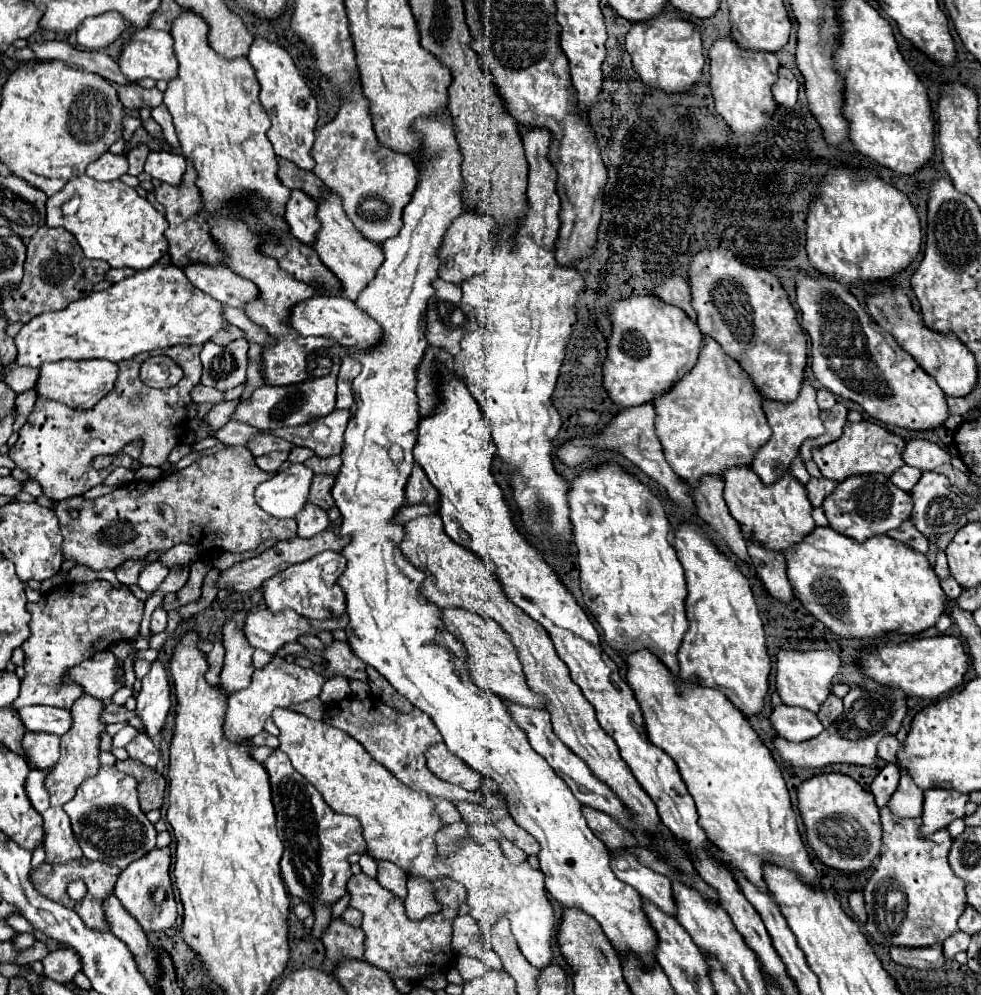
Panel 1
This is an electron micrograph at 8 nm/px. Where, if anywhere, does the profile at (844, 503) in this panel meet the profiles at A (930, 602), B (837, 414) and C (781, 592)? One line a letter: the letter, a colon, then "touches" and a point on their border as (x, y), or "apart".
A: touches (853, 537)
B: apart
C: apart

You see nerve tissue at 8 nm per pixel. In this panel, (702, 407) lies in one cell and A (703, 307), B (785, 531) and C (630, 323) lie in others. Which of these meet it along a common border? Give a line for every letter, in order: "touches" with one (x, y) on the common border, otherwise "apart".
A: touches (736, 363)
B: touches (734, 466)
C: touches (685, 375)

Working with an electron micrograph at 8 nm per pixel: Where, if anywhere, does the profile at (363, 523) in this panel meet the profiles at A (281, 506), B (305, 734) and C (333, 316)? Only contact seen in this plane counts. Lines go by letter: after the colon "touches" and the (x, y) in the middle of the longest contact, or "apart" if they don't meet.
A: apart
B: touches (544, 877)
C: touches (376, 323)

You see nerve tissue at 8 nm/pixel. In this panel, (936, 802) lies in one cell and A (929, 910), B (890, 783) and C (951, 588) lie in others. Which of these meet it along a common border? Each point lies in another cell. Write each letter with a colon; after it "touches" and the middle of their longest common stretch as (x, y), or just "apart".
A: touches (928, 834)
B: apart
C: apart

